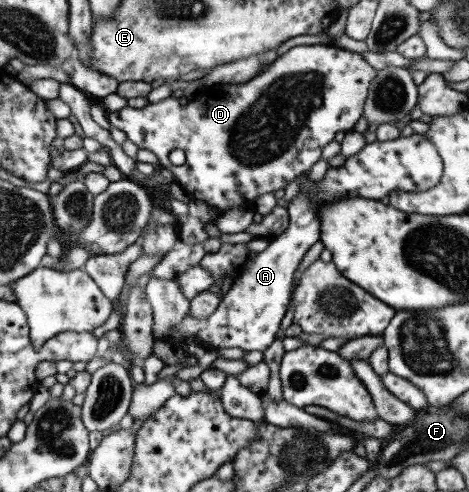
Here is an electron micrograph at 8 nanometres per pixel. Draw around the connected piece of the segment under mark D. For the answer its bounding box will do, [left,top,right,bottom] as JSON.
[107,44,377,218]

